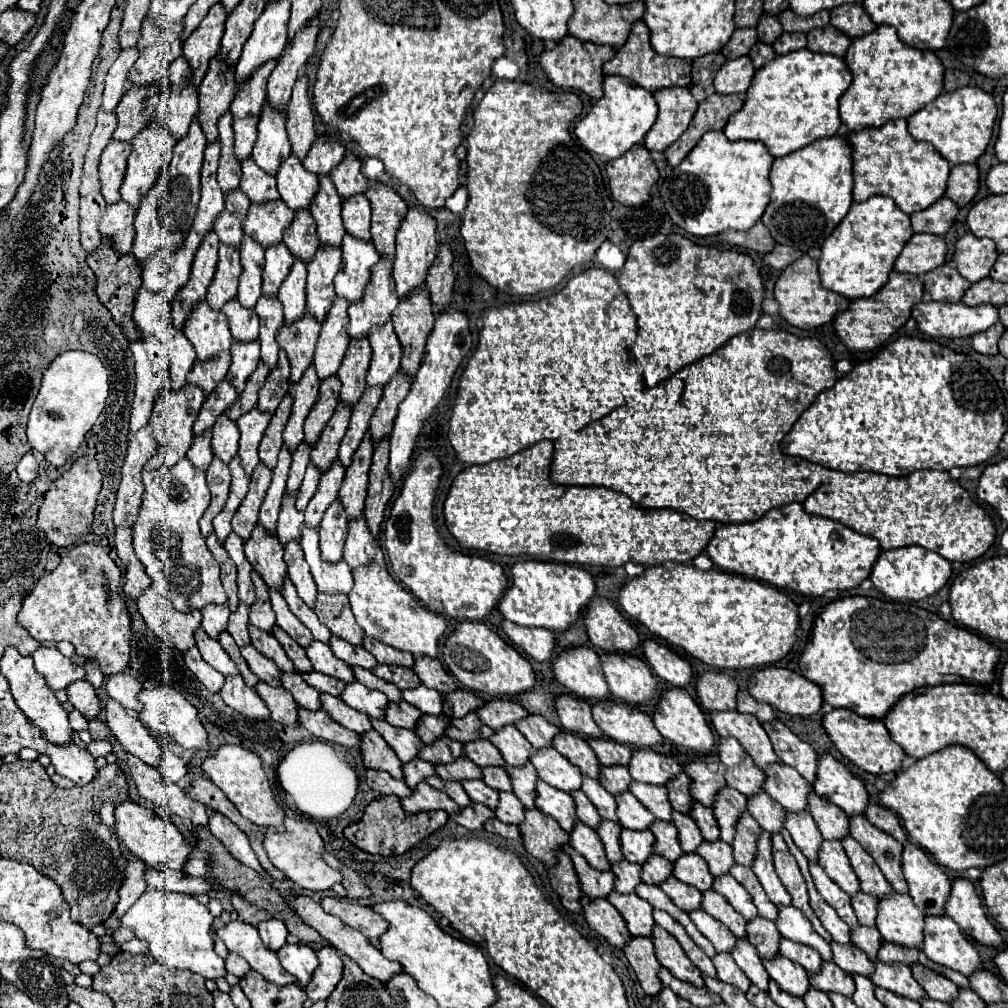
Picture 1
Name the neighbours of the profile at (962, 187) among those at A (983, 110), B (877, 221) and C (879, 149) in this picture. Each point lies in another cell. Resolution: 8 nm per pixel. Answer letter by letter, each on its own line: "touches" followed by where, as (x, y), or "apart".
A: touches (964, 163)
B: apart
C: touches (947, 180)

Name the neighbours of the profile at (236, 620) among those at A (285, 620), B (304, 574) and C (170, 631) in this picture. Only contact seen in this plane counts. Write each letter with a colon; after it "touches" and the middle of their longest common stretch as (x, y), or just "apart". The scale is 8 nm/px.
A: apart
B: apart
C: apart

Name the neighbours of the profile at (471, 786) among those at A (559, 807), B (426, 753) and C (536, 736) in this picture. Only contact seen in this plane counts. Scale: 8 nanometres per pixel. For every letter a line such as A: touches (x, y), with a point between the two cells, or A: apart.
A: apart
B: apart
C: apart

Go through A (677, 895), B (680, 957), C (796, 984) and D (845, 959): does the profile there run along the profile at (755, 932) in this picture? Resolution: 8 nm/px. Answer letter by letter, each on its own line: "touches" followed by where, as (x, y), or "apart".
A: apart
B: apart
C: touches (770, 957)
D: apart

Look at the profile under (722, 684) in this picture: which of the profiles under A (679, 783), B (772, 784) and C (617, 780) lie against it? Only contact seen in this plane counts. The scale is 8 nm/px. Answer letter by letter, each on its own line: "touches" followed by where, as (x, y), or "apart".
A: apart
B: apart
C: apart

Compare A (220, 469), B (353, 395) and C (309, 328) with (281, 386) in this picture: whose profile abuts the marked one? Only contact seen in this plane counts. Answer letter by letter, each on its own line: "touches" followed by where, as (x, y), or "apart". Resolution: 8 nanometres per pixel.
A: apart
B: apart
C: touches (288, 362)

